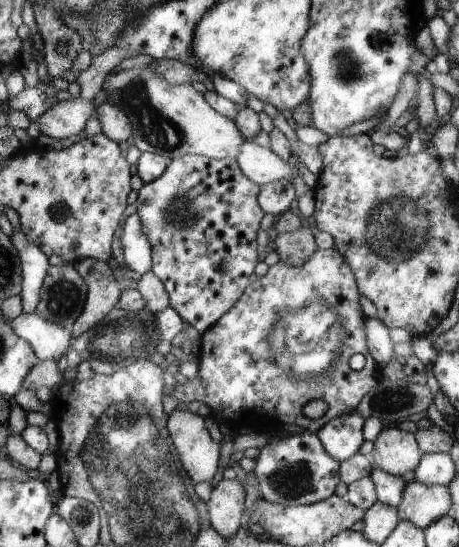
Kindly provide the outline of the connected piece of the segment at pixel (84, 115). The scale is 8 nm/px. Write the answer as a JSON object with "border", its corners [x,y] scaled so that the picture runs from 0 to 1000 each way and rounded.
{"border":[[[166,177],[166,183],[153,186],[129,183],[122,194],[94,205],[76,223],[89,245],[135,256],[135,252],[174,245],[200,208],[207,208],[203,185]]]}

